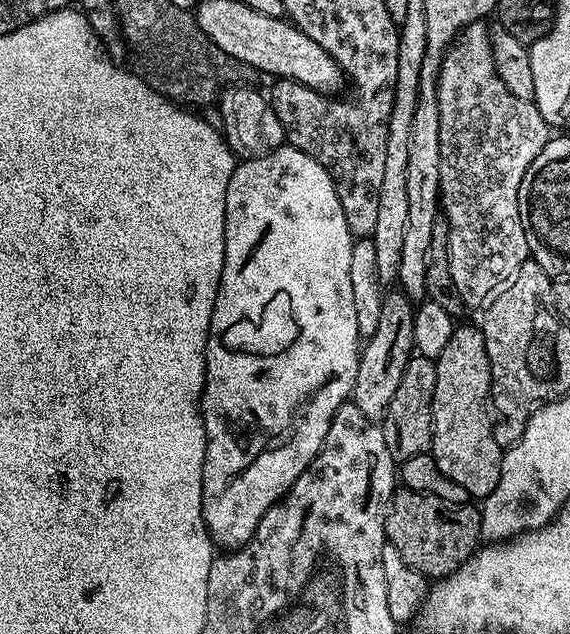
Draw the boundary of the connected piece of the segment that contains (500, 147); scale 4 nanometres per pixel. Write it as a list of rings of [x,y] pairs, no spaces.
[[[482,23],[471,25],[469,34],[456,39],[439,70],[439,117],[441,118],[441,182],[439,198],[442,215],[449,222],[449,266],[453,286],[468,309],[486,305],[529,259],[523,209],[519,195],[525,170],[541,154],[549,139],[549,125],[534,102],[509,94],[495,69],[491,33]]]

